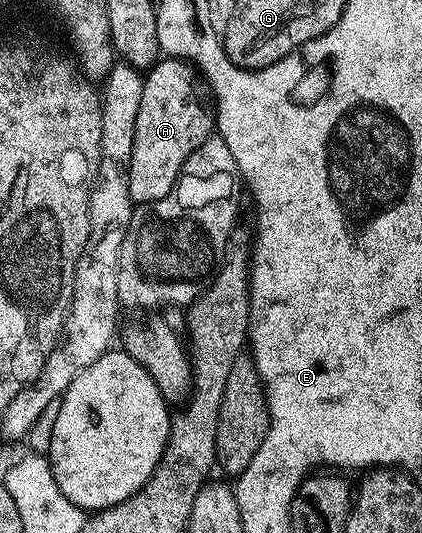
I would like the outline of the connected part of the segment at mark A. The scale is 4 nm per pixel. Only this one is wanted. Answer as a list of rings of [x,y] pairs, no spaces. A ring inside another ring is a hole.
[[[160,59],[146,70],[141,91],[141,108],[137,111],[133,159],[129,167],[129,191],[132,202],[146,203],[165,199],[165,195],[173,191],[185,159],[189,159],[189,155],[193,155],[193,151],[197,151],[197,147],[201,147],[205,139],[213,136],[213,113],[208,102],[207,105],[203,102],[203,89],[205,93],[205,85],[196,66],[182,59]]]

